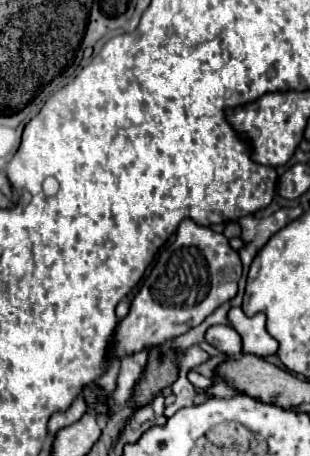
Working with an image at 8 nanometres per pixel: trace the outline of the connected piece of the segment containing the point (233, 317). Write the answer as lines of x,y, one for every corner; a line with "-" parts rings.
232,308
228,312
228,318
230,318
232,328
242,336
246,354
254,354
260,358
276,354
278,342
266,332
266,316
264,314
246,316
242,312
242,308

